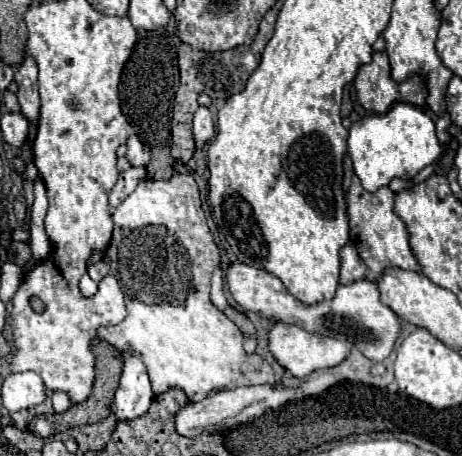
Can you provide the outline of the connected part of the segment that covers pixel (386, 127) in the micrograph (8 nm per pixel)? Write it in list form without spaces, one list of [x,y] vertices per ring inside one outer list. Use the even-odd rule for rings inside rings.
[[[396,103],[386,115],[370,115],[350,127],[348,153],[362,187],[368,193],[376,193],[396,177],[412,179],[426,165],[434,163],[442,149],[436,139],[434,121],[426,113],[410,103]]]

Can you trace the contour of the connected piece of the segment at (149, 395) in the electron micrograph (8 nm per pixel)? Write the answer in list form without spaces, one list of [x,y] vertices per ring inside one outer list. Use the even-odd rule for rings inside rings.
[[[126,353],[124,369],[120,375],[120,385],[114,397],[116,419],[130,421],[130,419],[144,415],[152,399],[154,399],[154,393],[152,393],[144,363],[136,355]]]

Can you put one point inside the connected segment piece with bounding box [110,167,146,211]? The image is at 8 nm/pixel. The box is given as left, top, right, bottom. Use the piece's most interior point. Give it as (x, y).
(127, 182)

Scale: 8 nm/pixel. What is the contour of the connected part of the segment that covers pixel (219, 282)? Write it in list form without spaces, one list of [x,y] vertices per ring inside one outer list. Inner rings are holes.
[[[216,267],[214,269],[214,275],[212,275],[212,303],[224,311],[226,307],[226,295],[224,295],[224,271],[222,267]]]

